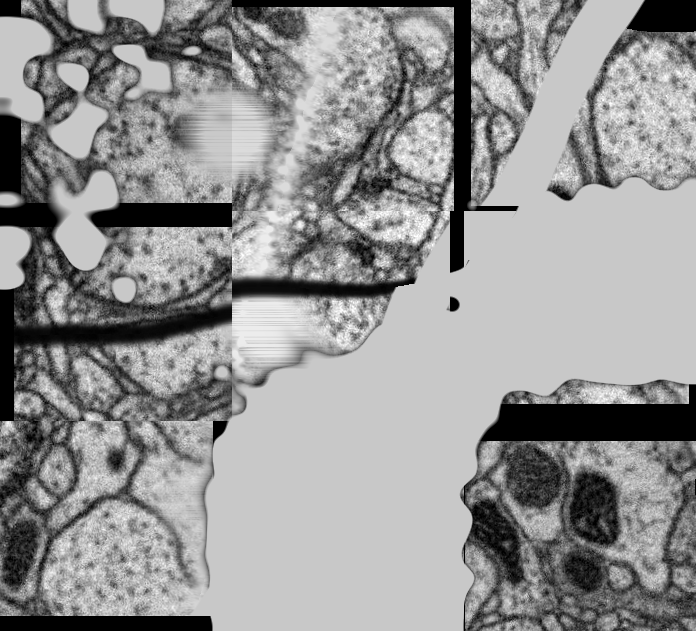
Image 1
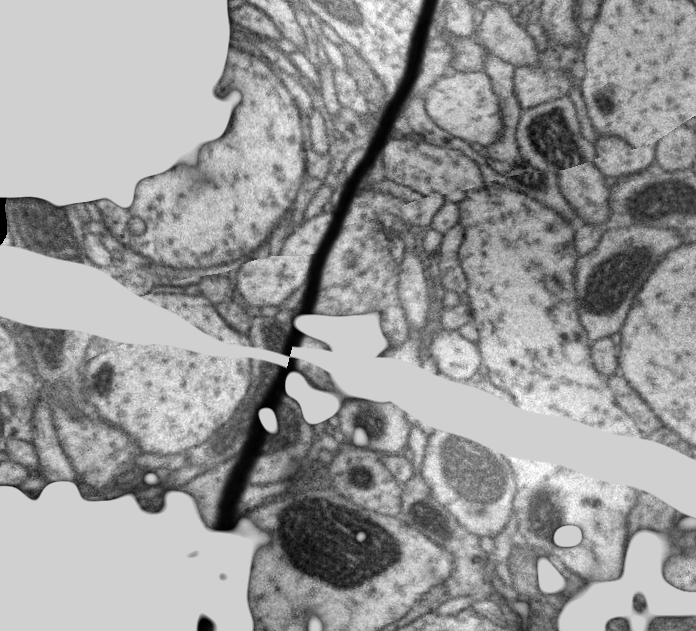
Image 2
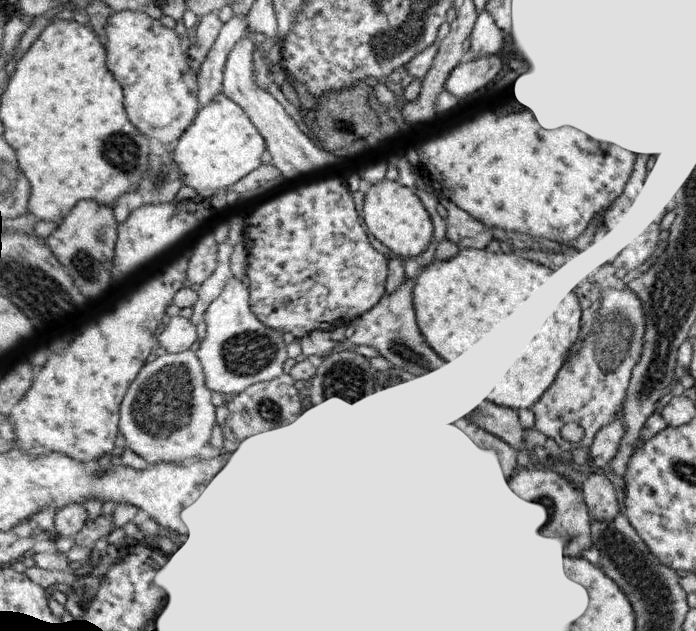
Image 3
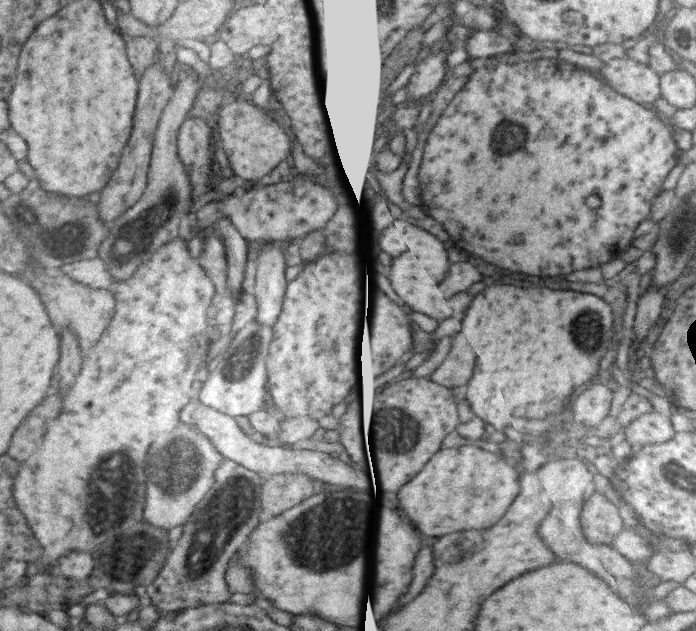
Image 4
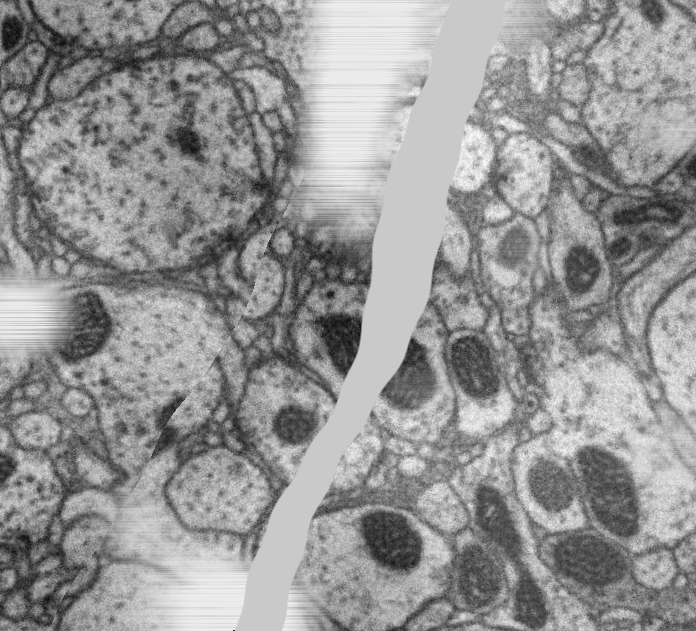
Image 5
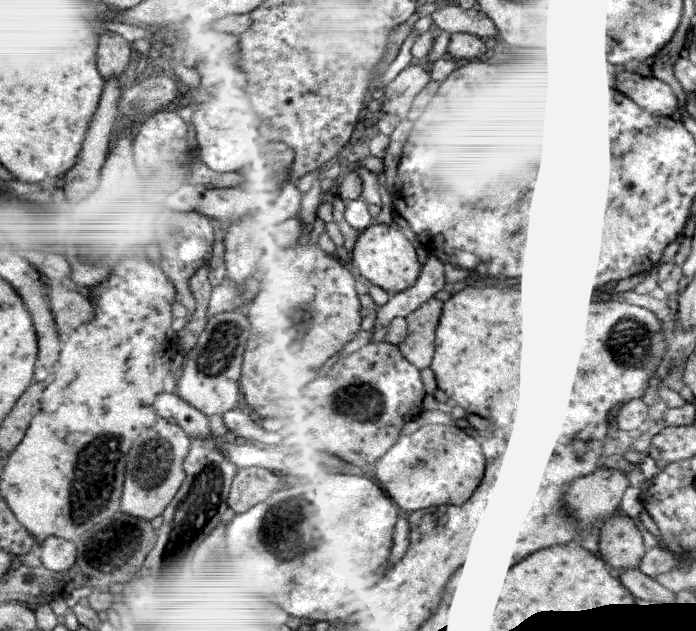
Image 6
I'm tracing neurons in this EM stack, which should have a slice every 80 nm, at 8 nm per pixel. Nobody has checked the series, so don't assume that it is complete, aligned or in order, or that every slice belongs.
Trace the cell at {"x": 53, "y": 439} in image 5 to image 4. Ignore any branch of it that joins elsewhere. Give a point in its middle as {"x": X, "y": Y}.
{"x": 651, "y": 430}

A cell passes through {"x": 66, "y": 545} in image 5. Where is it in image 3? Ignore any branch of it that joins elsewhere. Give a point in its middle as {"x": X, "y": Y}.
{"x": 601, "y": 500}

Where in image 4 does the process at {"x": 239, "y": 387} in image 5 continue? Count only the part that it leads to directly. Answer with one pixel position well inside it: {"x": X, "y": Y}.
{"x": 456, "y": 371}

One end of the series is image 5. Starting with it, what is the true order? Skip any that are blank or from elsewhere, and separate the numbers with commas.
5, 6, 4, 1, 2, 3

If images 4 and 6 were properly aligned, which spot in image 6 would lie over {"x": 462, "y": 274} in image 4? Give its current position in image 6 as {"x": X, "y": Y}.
{"x": 434, "y": 273}

